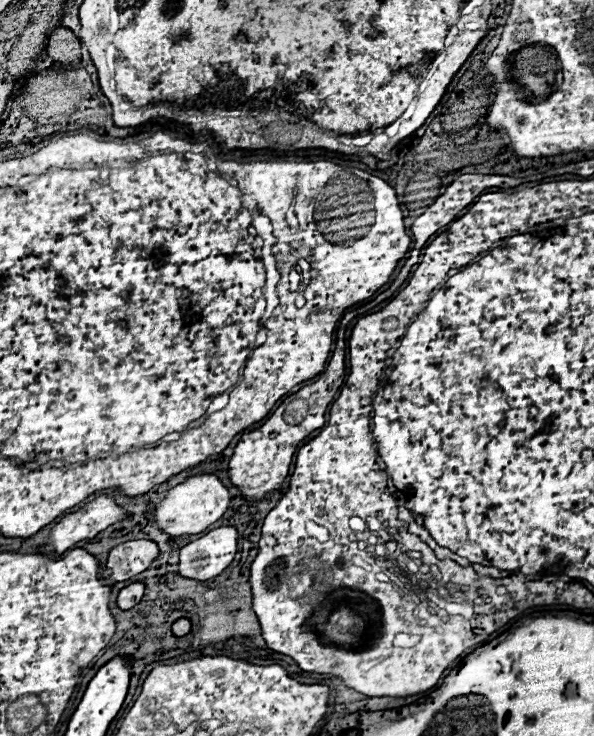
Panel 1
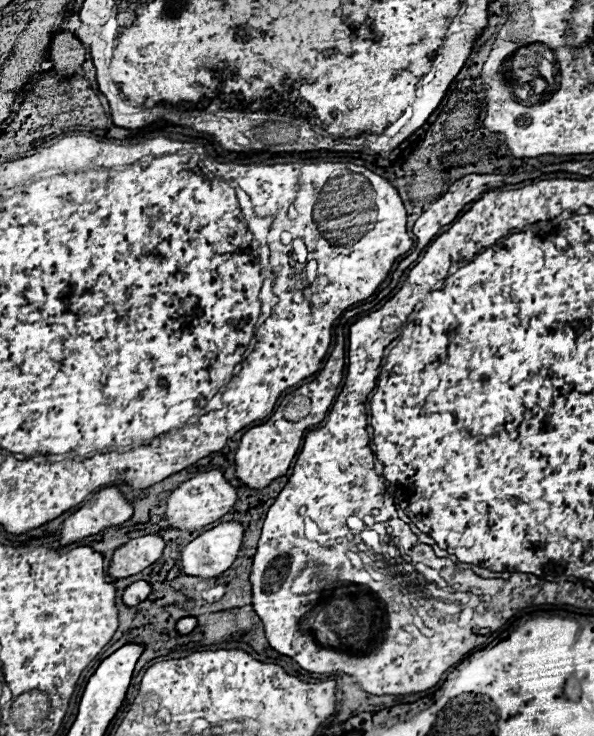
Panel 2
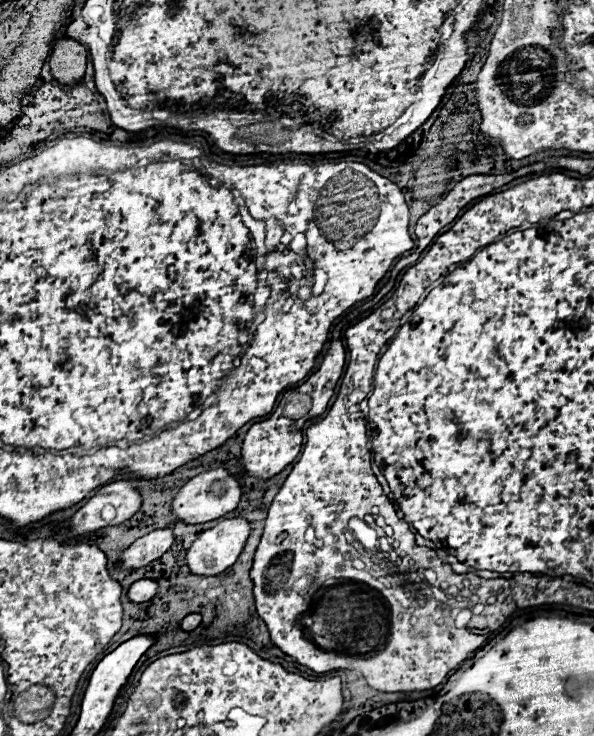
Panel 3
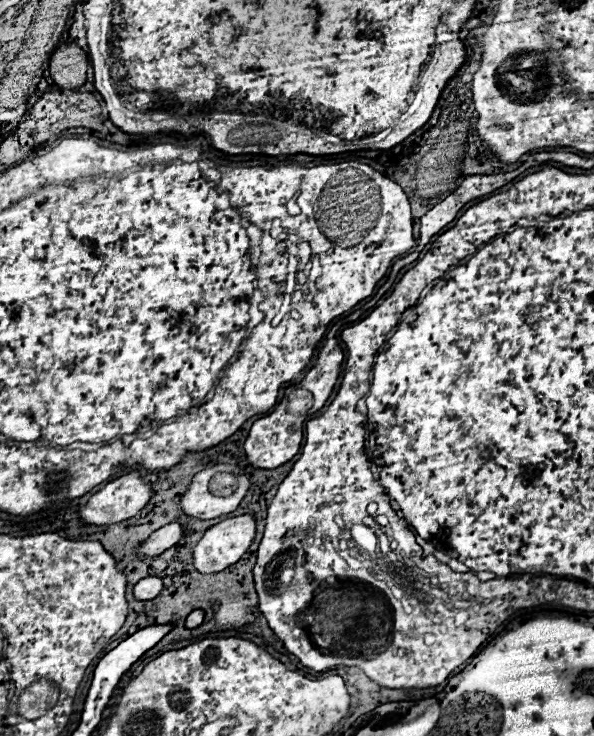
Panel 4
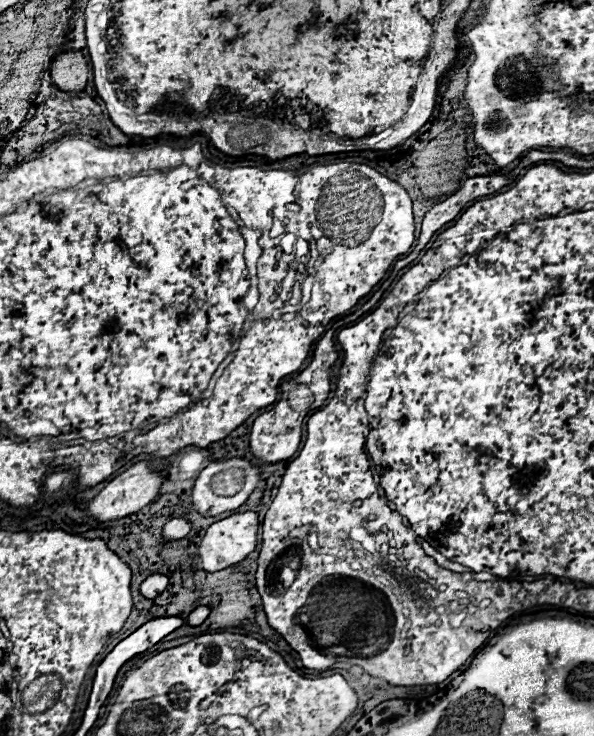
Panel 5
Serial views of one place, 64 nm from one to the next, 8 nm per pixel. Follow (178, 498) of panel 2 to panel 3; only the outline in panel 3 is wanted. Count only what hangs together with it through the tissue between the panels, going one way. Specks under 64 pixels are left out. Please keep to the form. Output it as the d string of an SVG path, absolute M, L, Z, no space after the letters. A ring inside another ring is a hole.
M224 468L202 472L190 478L172 500L176 520L184 524L204 524L232 512L240 500L240 484ZM224 480L224 492L214 494L210 484Z

